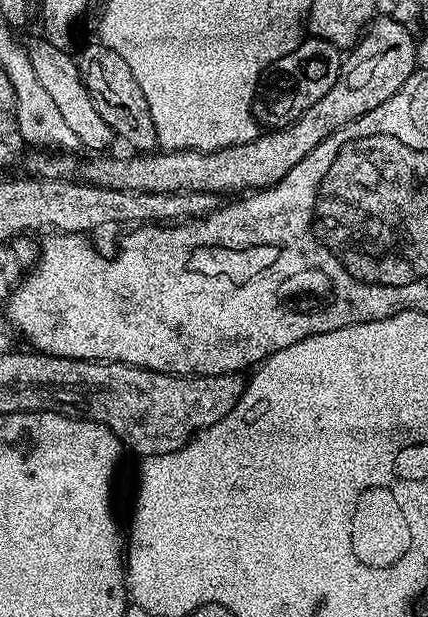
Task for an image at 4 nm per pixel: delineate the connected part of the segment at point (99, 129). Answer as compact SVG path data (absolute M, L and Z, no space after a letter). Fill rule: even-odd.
M42 37L26 40L25 46L33 70L41 80L41 86L49 92L51 99L57 104L58 111L69 124L69 129L77 137L79 144L84 148L87 146L91 151L103 151L111 142L116 142L115 130L105 125L105 117L97 113L97 105L93 105L93 97L89 97L89 89L85 89L78 62L68 52L57 49L57 45Z

